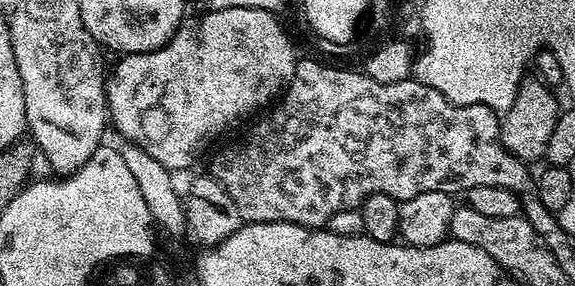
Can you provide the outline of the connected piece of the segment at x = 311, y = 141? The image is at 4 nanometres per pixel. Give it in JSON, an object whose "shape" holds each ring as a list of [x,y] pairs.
{"shape":[[[300,59],[295,66],[295,77],[287,85],[278,103],[267,111],[258,117],[260,120],[236,144],[225,145],[212,158],[211,168],[209,168],[210,175],[215,176],[217,182],[225,188],[225,194],[233,198],[233,206],[237,206],[240,221],[249,224],[296,224],[302,228],[319,230],[327,225],[329,218],[333,218],[333,214],[341,214],[341,210],[359,208],[365,202],[365,198],[373,194],[389,194],[389,198],[402,202],[409,198],[417,198],[417,194],[429,194],[429,190],[446,189],[452,194],[458,194],[458,192],[463,194],[473,186],[501,186],[510,192],[524,194],[523,192],[530,193],[533,188],[532,169],[527,169],[530,167],[524,161],[509,154],[509,150],[505,150],[501,142],[500,117],[494,108],[487,108],[484,104],[455,104],[445,98],[439,90],[433,90],[433,86],[423,84],[414,78],[389,82],[385,85],[384,82],[377,82],[367,76],[363,70],[350,72],[347,68],[330,68],[329,65],[318,64],[315,60]]]}

